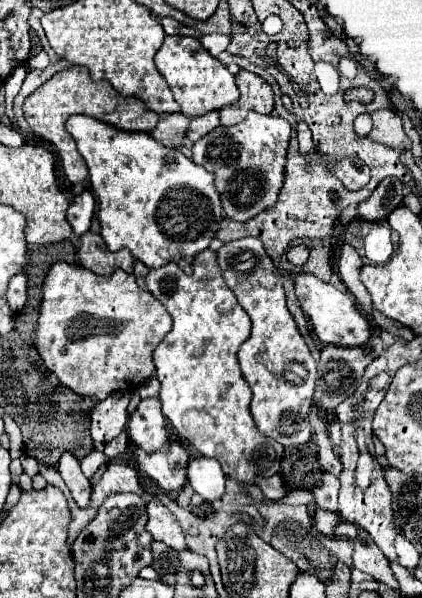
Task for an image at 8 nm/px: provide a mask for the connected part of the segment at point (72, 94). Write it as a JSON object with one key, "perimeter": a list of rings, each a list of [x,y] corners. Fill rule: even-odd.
{"perimeter":[[[83,66],[65,68],[59,74],[55,74],[51,80],[47,80],[43,86],[39,86],[39,90],[35,90],[29,98],[25,98],[23,112],[25,112],[25,120],[31,128],[31,132],[55,146],[55,150],[61,158],[63,170],[65,170],[69,182],[73,182],[73,184],[87,180],[87,166],[85,166],[83,156],[77,152],[73,138],[65,132],[65,122],[69,116],[73,116],[73,114],[95,116],[96,119],[111,124],[115,128],[131,130],[131,132],[151,132],[159,120],[159,114],[147,110],[147,106],[141,100],[137,100],[133,96],[123,98],[107,80],[97,80],[97,82],[91,80],[89,70]]]}

